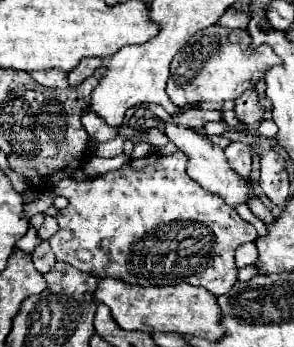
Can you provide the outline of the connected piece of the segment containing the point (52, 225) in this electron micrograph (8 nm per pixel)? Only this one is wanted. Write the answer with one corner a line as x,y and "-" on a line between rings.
46,215
42,229
38,229
38,235
40,235
42,239
48,239
48,237
50,237
50,235
54,235
56,231
58,231
58,221
56,221
56,217

